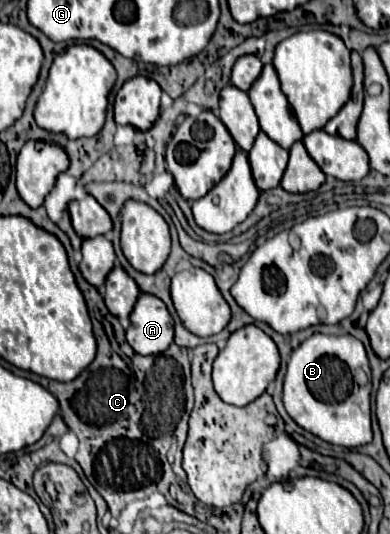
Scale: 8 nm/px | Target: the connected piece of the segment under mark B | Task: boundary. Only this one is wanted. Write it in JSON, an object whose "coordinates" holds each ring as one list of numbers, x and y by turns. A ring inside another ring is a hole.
{"coordinates":[[315,333,291,353,283,385,283,403,291,419,319,439,341,447,371,443,369,395,371,369,359,339,351,335]]}

